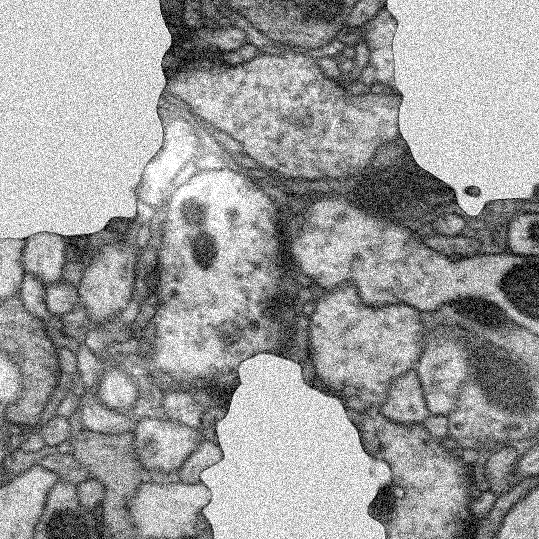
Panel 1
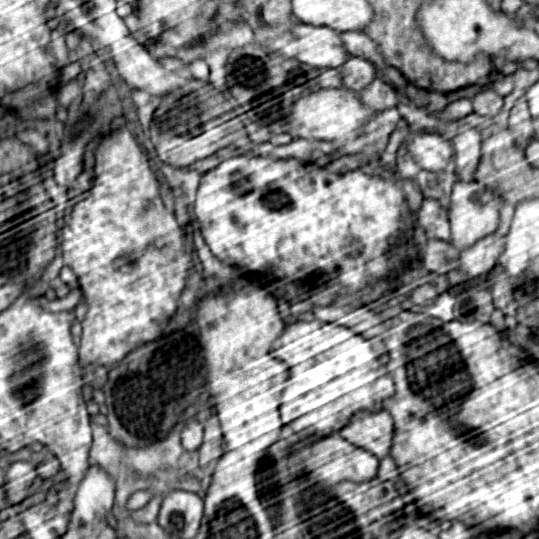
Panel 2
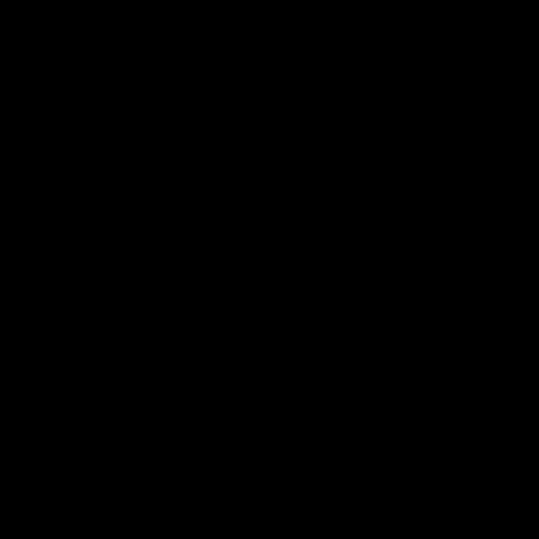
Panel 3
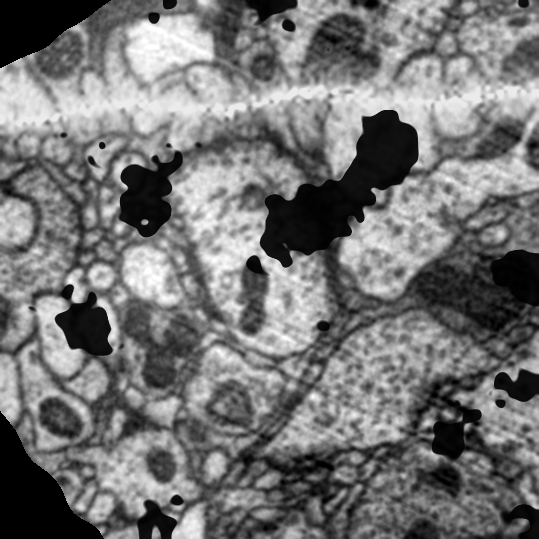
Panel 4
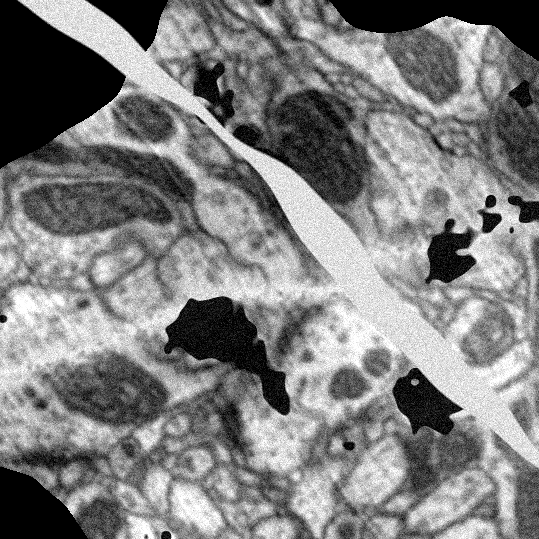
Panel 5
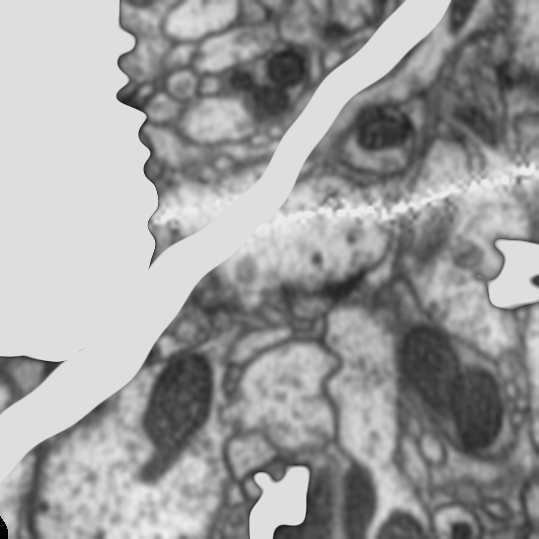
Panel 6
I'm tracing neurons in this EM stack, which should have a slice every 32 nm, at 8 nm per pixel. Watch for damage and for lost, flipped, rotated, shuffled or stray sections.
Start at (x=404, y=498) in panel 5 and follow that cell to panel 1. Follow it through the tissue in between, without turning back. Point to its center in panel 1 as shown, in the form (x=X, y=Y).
(x=72, y=272)

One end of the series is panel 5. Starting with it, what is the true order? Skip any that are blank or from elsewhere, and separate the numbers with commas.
5, 6, 2, 1, 4

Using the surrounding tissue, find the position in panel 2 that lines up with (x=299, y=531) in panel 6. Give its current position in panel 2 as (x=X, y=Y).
(x=327, y=512)

